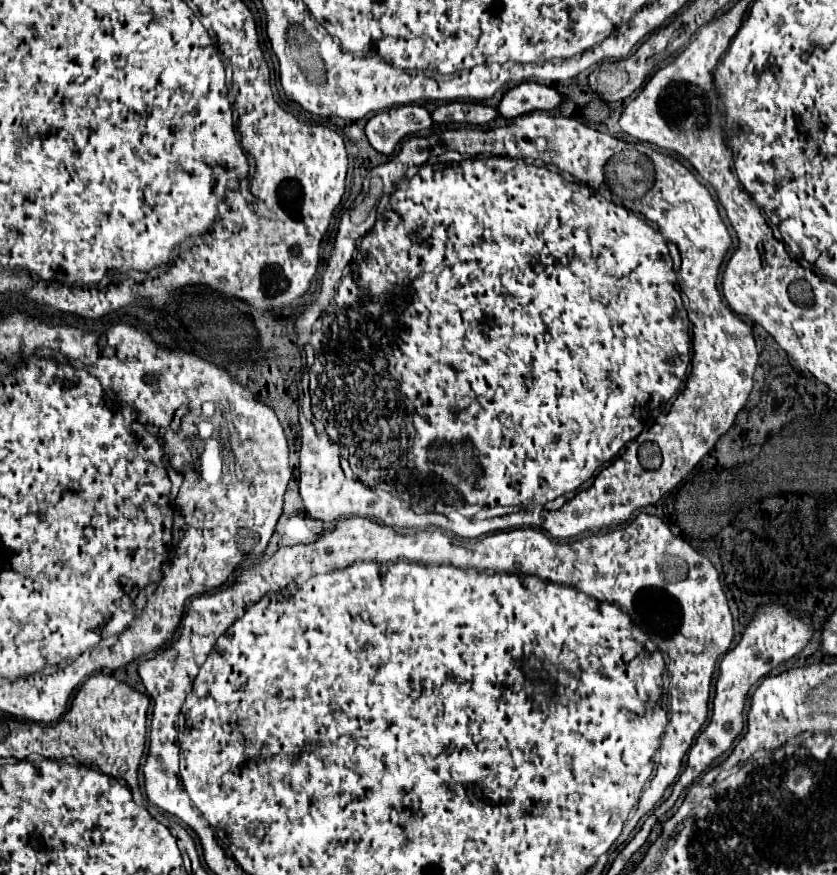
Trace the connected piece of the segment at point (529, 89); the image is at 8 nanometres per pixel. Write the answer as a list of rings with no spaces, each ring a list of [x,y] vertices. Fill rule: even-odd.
[[[522,82],[504,92],[496,110],[504,118],[516,118],[534,110],[552,110],[560,106],[562,100],[564,98],[554,88],[536,82]]]

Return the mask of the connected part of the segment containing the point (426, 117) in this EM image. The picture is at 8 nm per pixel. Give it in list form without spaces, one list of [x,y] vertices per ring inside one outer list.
[[[408,104],[406,108],[390,108],[374,114],[366,124],[366,136],[374,150],[380,154],[392,154],[396,144],[406,134],[416,134],[432,126],[432,116],[426,108]]]

